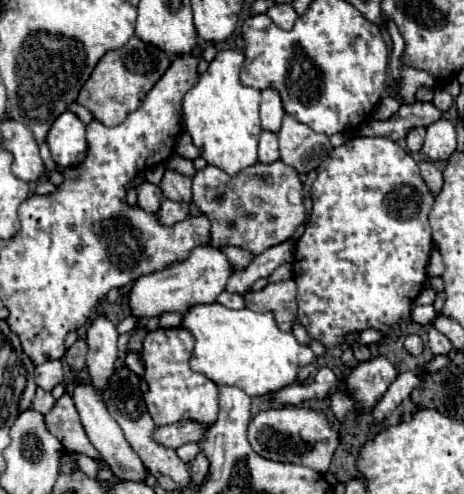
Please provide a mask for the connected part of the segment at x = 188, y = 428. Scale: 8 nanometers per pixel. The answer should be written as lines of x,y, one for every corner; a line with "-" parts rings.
186,419
186,421
178,421
178,423
172,423
172,425
158,427
156,441
164,443
166,447
178,449
184,443
200,443
204,439
206,431
208,431
208,425

